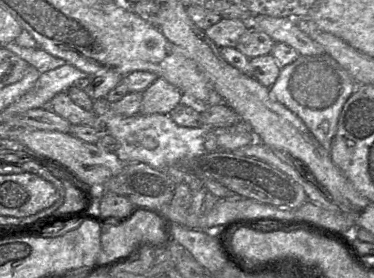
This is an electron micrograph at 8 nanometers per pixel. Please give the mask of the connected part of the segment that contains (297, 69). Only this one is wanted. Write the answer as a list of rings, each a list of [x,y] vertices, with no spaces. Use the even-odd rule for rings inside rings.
[[[328,54],[299,55],[294,62],[281,68],[270,92],[278,102],[295,113],[330,152],[343,106],[358,85],[350,73]]]

